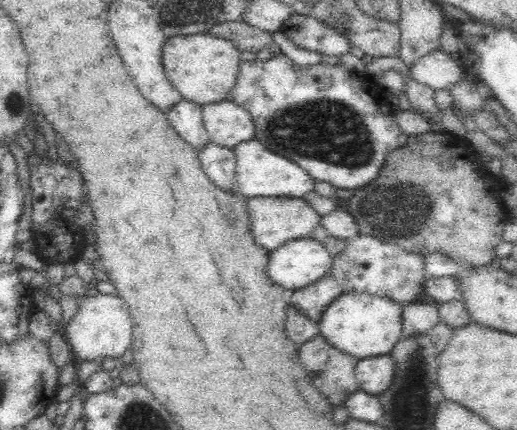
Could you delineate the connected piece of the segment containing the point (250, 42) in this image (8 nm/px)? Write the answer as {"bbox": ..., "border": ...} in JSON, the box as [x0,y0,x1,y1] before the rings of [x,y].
{"bbox":[206,21,274,53],"border":[[[226,21],[206,28],[208,34],[225,38],[240,51],[249,50],[258,53],[263,48],[273,49],[274,34],[266,32],[261,28],[250,26],[247,22]]]}

